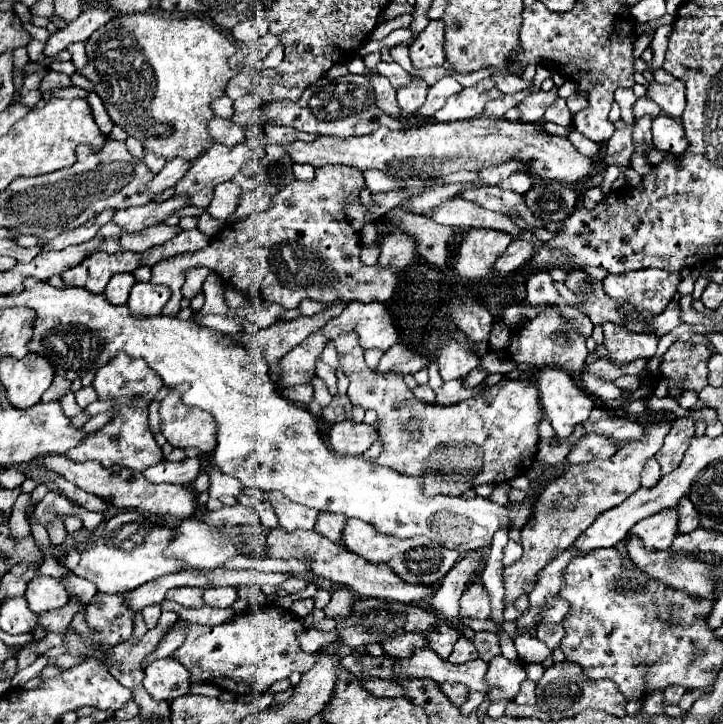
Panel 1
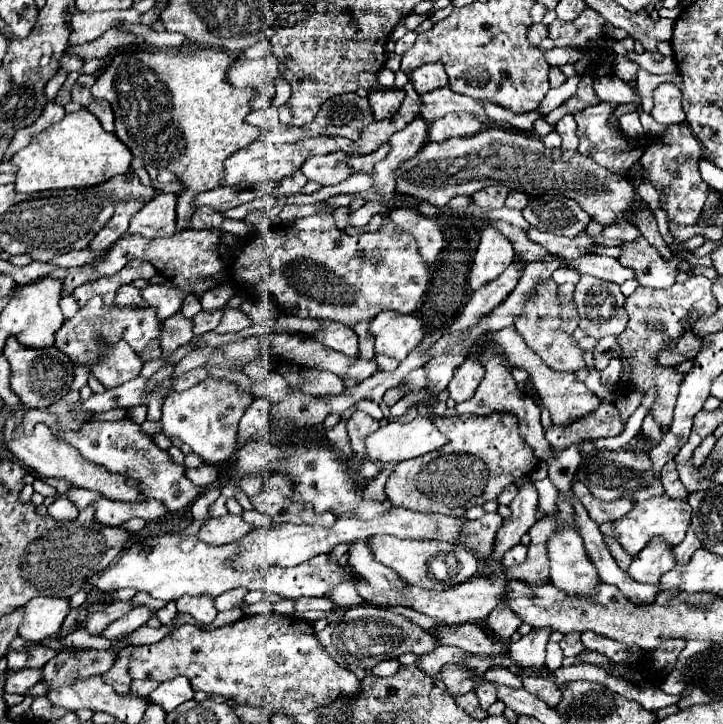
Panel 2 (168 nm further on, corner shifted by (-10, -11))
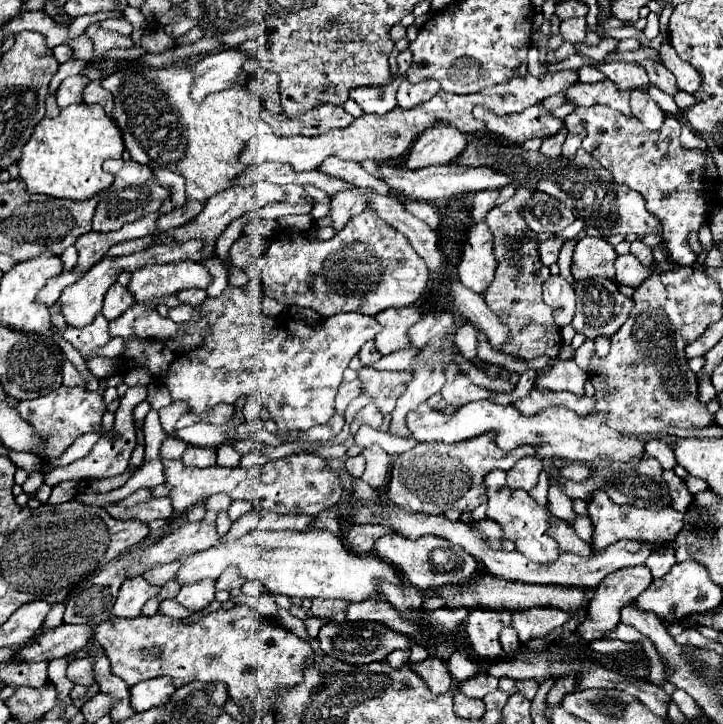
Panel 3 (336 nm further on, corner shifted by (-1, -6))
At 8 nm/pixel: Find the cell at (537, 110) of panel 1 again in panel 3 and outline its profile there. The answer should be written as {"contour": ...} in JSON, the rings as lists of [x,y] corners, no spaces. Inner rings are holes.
{"contour":[[[611,80],[597,82],[597,84],[583,84],[575,82],[565,90],[567,104],[571,106],[593,106],[593,104],[609,104],[609,107],[632,116],[630,112],[629,92],[617,92],[617,86]]]}

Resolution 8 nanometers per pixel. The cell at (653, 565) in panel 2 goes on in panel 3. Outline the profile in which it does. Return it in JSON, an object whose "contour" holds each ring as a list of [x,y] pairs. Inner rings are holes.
{"contour":[[[645,564],[641,566],[631,566],[631,568],[621,568],[609,576],[603,578],[601,586],[595,588],[595,596],[589,602],[589,620],[583,622],[577,630],[577,636],[583,638],[585,642],[593,642],[599,638],[605,638],[611,630],[615,630],[615,626],[619,624],[619,610],[627,604],[633,602],[649,584],[653,582],[651,570],[647,570]]]}

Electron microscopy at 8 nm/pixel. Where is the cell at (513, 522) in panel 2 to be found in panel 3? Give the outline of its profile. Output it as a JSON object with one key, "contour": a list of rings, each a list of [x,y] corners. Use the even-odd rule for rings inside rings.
{"contour":[[[533,456],[521,458],[509,472],[507,472],[507,486],[511,490],[525,490],[529,492],[537,484],[539,470],[543,468],[541,460],[535,460]]]}

